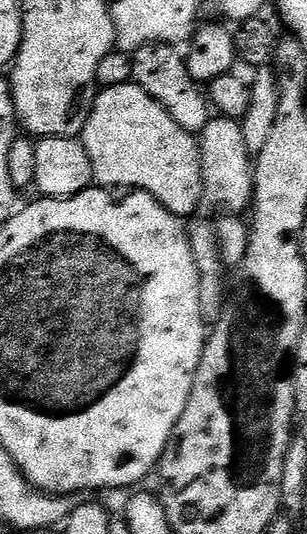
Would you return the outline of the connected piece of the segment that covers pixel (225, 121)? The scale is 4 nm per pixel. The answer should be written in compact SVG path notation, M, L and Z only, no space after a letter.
M214 116L205 124L199 134L201 147L201 178L203 197L225 215L241 215L253 204L253 163L254 158L243 143L243 131L239 121L230 117Z

